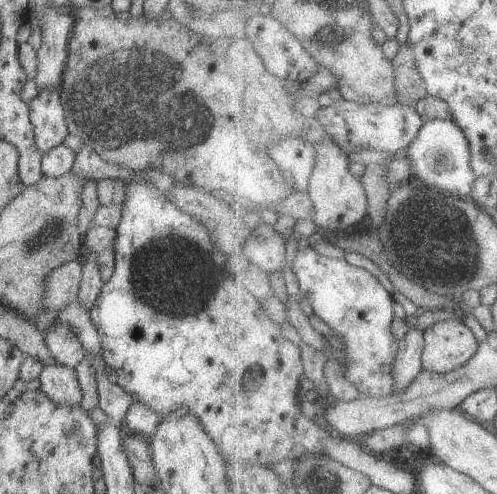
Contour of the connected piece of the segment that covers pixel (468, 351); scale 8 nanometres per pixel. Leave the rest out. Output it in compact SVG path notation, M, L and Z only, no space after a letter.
M464 320L440 321L425 329L425 332L424 362L430 372L454 372L480 352L481 342Z

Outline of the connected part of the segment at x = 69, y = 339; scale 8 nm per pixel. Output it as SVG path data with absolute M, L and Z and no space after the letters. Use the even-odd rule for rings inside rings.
M54 321L45 331L44 342L54 356L56 363L76 370L87 354L78 337L68 326L60 326Z

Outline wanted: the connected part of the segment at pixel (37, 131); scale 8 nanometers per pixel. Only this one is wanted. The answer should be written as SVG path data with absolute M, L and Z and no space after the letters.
M60 89L38 90L29 104L29 114L34 126L34 140L42 153L63 144L69 134Z

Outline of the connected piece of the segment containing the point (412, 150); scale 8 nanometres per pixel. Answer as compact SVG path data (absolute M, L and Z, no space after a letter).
M431 120L425 124L420 136L405 152L410 159L411 179L424 184L451 192L458 198L468 199L474 192L474 185L479 179L473 165L473 146L466 136L466 131L455 120Z

